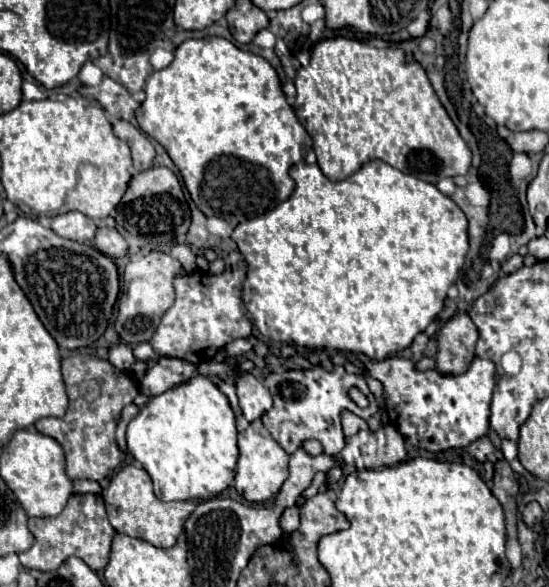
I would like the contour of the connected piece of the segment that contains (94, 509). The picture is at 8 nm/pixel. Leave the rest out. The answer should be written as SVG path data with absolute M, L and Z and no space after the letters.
M73 493L69 497L69 503L59 513L59 517L31 517L29 531L35 535L35 545L29 551L19 553L19 559L23 567L39 571L53 571L69 557L83 559L93 571L105 569L105 565L109 563L111 541L117 533L107 521L103 497L81 493Z

